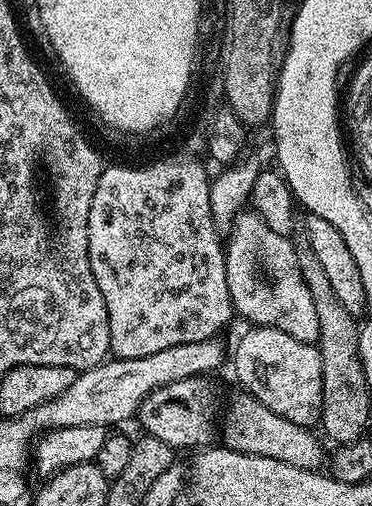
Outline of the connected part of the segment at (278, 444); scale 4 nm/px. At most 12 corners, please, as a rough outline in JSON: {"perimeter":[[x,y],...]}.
{"perimeter":[[245,392],[231,400],[221,441],[241,454],[318,472],[328,454]]}

